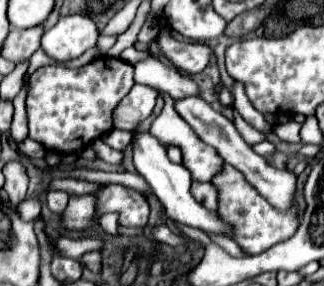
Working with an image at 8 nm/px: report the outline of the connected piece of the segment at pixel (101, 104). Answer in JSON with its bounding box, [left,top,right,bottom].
[27,56,133,154]

